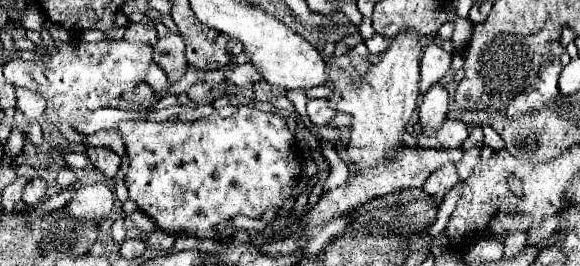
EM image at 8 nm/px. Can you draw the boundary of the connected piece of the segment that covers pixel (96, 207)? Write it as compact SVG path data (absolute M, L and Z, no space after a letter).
M105 183L87 185L77 191L77 195L61 209L61 217L73 219L95 219L103 221L113 209L113 191Z

